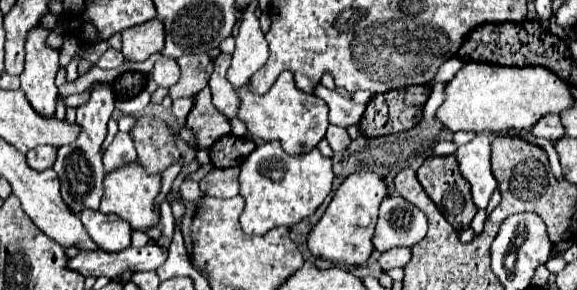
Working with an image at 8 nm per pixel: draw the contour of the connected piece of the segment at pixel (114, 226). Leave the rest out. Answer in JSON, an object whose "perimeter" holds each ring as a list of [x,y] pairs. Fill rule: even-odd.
{"perimeter":[[[82,210],[80,220],[92,240],[107,252],[119,252],[130,246],[132,226],[116,214],[102,214],[94,210]]]}

